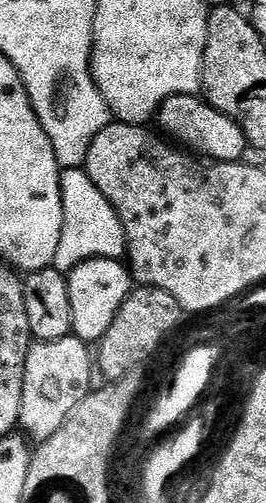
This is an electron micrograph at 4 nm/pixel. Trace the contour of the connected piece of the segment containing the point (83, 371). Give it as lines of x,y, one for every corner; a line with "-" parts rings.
72,336
50,342
34,341
27,352
23,376
20,429
37,444
55,436
67,416
94,389
93,374
95,378
95,354
90,343

